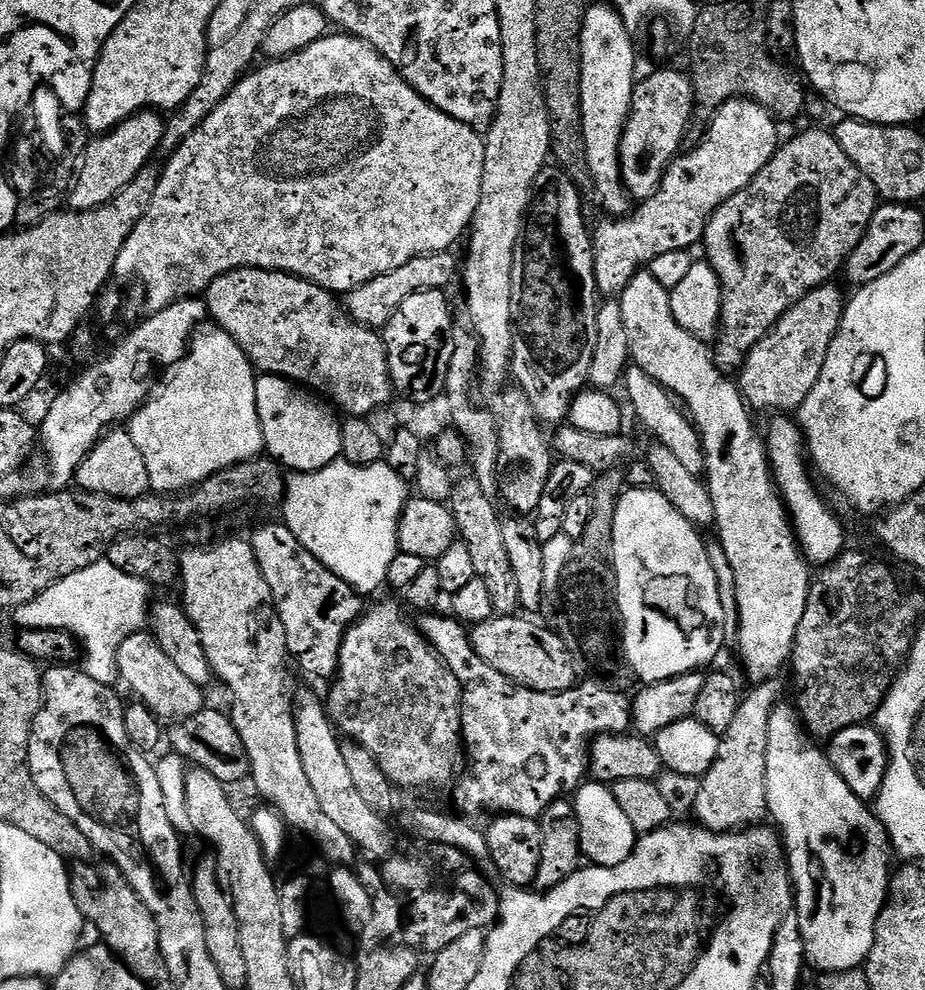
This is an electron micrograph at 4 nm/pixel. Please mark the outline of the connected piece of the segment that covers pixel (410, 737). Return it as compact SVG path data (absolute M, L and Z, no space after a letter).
M384 600L374 605L348 629L340 651L340 667L331 681L332 689L326 695L326 711L337 733L370 750L388 781L397 789L436 792L439 788L447 789L458 776L456 763L462 760L462 689L458 678L454 678L450 669L440 661L436 649L428 643L419 627L404 617L405 609L397 604Z

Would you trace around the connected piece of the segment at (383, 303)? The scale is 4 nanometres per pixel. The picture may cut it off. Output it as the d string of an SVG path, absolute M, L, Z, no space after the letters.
M451 251L431 252L428 256L419 256L406 262L406 266L402 266L390 274L382 274L378 278L374 278L369 284L358 286L343 297L342 303L348 315L355 318L360 324L365 324L367 328L383 330L390 322L390 318L394 318L394 310L398 310L398 306L402 306L402 302L406 302L406 298L410 298L410 294L418 294L426 290L444 290L449 287L447 284L455 276L457 279L458 260L456 264L452 255Z

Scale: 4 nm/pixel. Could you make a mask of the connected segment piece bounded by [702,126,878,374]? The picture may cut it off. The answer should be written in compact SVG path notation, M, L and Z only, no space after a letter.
M820 126L812 127L816 128L810 129L809 132L802 133L801 136L794 137L789 144L788 141L781 143L780 147L776 149L776 153L772 155L772 161L770 161L741 192L734 194L726 202L722 202L722 206L716 208L716 213L709 218L708 225L704 228L702 249L704 248L705 254L708 255L705 256L706 262L718 274L720 289L722 290L720 330L718 339L714 344L714 359L716 361L716 367L725 374L739 373L752 347L755 346L795 304L802 298L806 298L806 294L810 294L815 288L821 288L823 284L829 283L829 281L833 279L832 275L834 275L835 272L839 273L841 269L843 269L848 256L856 249L858 242L866 234L866 230L870 226L871 218L877 210L878 197L874 182L870 182L870 178L866 178L866 174L862 174L862 170L858 170L858 166L854 166L850 162L850 158L846 158L844 152L837 146L835 135L831 133L824 134Z

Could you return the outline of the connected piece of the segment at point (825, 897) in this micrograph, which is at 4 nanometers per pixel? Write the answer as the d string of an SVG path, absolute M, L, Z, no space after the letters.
M787 702L777 704L768 727L768 816L776 819L775 827L782 833L786 864L790 869L790 880L794 888L796 883L794 911L800 919L807 963L820 968L821 973L845 972L851 968L860 968L875 945L876 923L890 896L890 836L881 817L877 813L875 816L868 809L871 807L852 793L850 786L846 786L846 782L842 782L840 775L832 769L827 755L821 749L819 752L815 746L817 747L810 739L795 707Z

